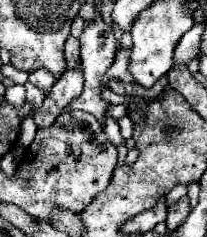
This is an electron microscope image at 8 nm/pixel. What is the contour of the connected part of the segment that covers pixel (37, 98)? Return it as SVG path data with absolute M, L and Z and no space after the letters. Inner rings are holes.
M25 83L25 89L27 89L27 101L37 109L43 103L45 93L41 89L37 89L37 87L33 87L31 83Z

